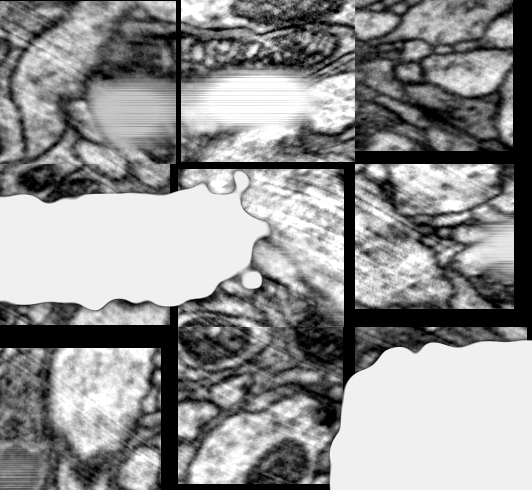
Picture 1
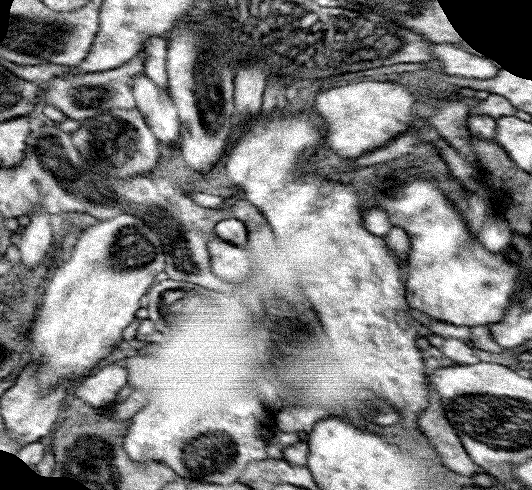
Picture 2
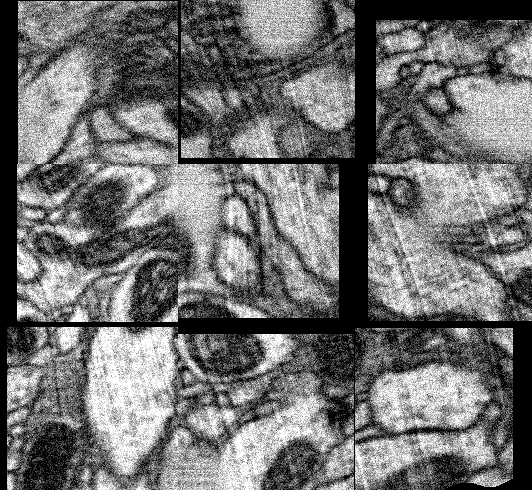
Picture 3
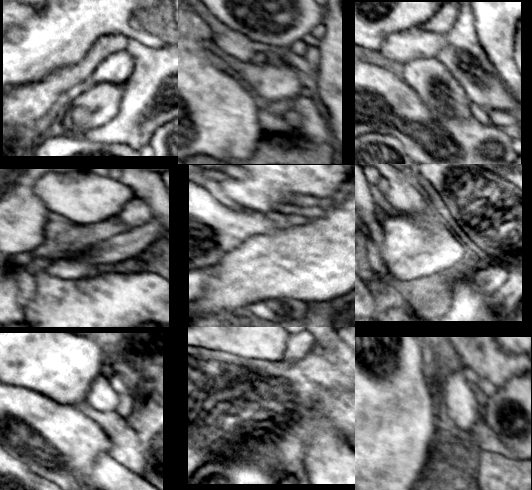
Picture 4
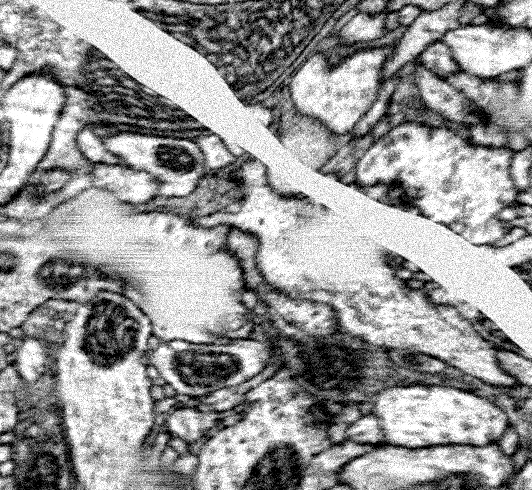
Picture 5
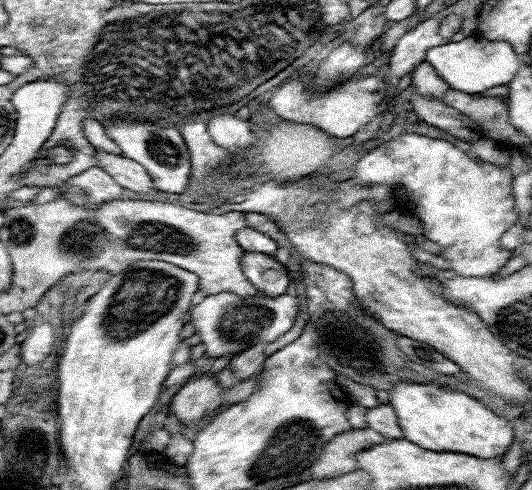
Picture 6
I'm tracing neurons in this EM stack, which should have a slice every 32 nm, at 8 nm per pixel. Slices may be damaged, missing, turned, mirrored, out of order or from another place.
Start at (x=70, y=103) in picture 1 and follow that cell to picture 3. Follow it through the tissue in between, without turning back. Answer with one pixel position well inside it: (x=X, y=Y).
(x=106, y=131)

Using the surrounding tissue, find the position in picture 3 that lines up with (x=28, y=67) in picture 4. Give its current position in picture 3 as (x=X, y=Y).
(x=323, y=260)

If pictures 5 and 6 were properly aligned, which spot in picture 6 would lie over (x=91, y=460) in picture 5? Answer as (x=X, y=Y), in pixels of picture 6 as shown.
(x=82, y=439)

